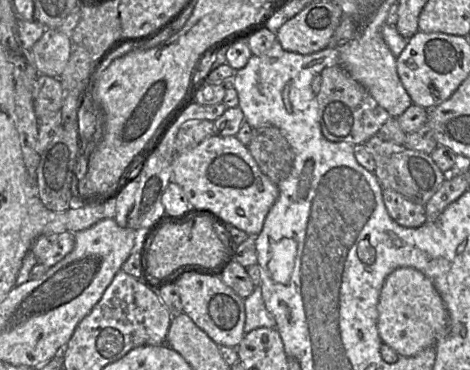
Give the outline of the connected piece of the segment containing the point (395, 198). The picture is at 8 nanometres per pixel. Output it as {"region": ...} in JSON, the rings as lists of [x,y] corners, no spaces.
{"region":[[[383,189],[383,202],[392,219],[401,226],[413,228],[427,221],[424,205],[412,202],[392,189]]]}

